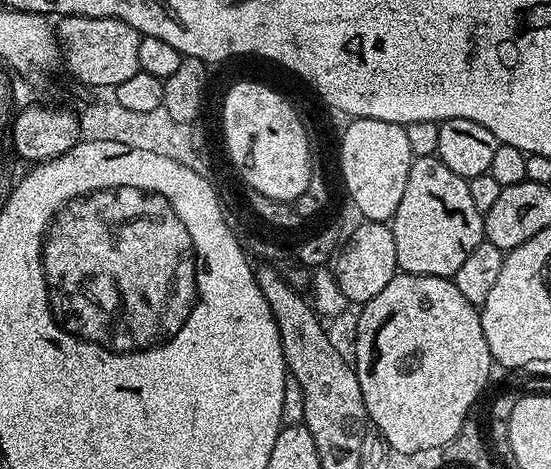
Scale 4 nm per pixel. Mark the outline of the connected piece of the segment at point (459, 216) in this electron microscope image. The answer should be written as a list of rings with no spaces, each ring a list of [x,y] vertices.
[[[436,156],[413,159],[402,202],[398,202],[390,227],[394,234],[394,250],[398,250],[397,269],[419,276],[455,277],[470,250],[484,239],[484,217],[470,198],[468,181],[454,174],[454,170]]]

